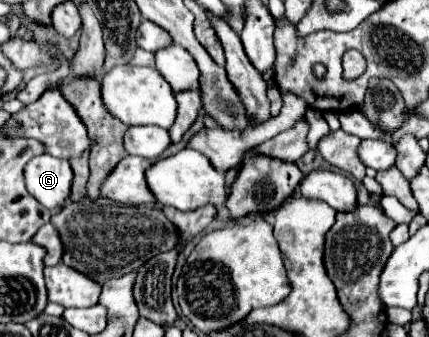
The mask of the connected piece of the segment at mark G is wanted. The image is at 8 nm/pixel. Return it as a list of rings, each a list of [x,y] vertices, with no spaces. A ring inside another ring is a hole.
[[[50,154],[36,156],[28,162],[24,174],[28,192],[48,210],[62,208],[70,198],[74,174],[68,160],[58,160]]]

